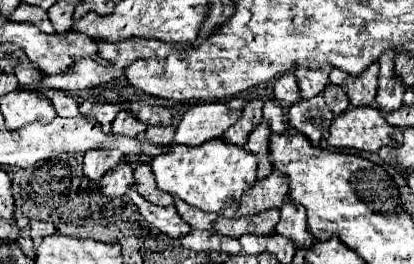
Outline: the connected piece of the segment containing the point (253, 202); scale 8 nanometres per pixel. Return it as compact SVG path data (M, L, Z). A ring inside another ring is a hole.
M273 171L267 179L255 181L255 185L243 195L241 209L239 213L235 213L235 217L255 215L269 209L281 209L283 201L287 201L287 191L289 191L287 177L283 177L283 173L279 171Z

